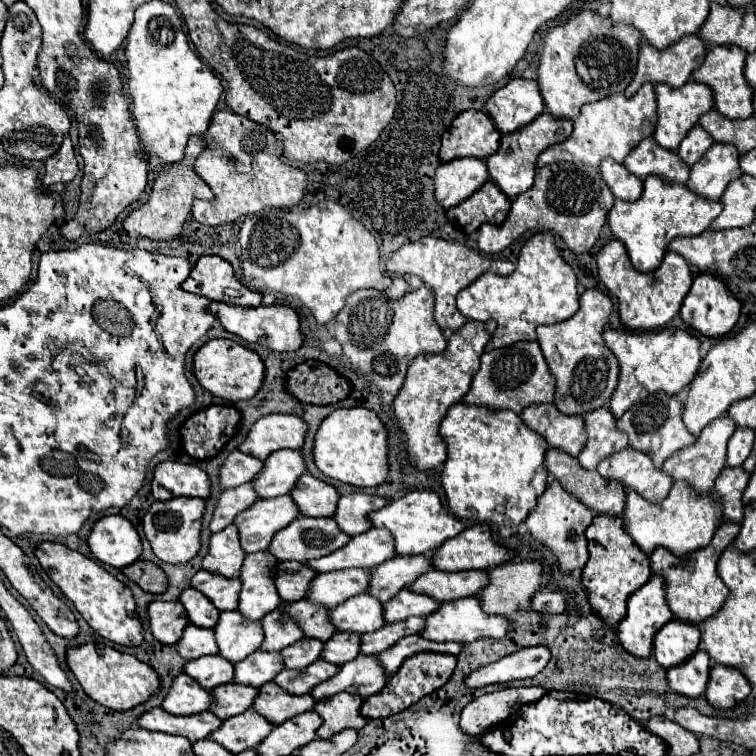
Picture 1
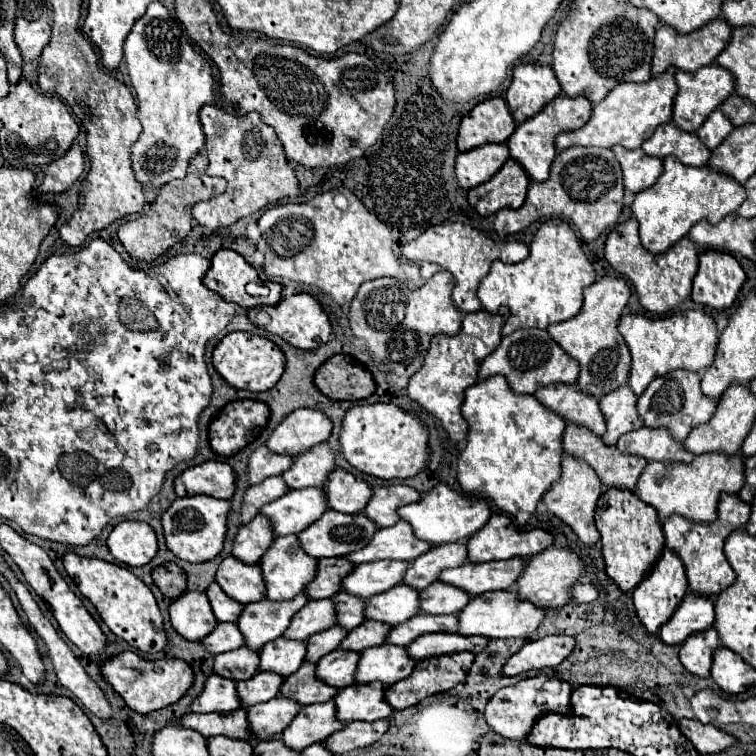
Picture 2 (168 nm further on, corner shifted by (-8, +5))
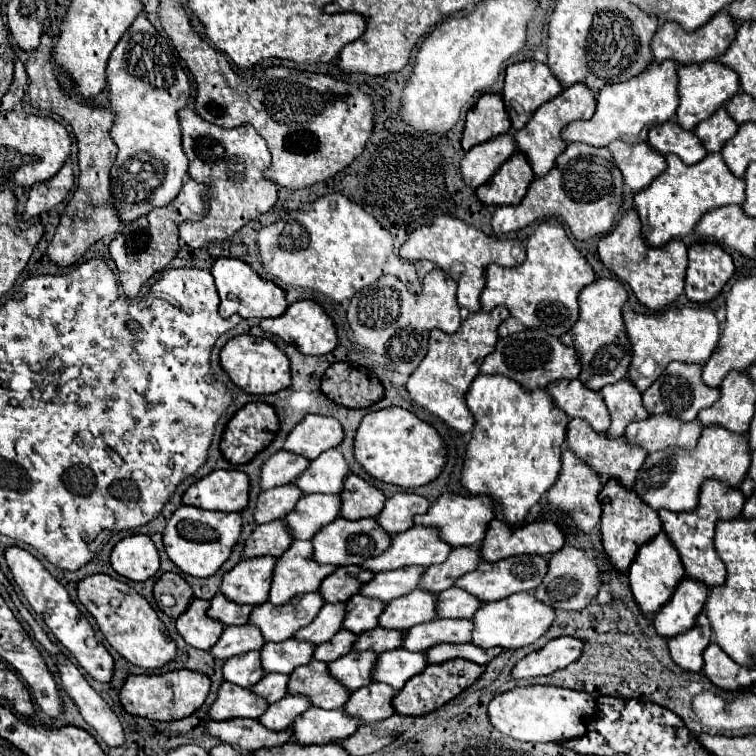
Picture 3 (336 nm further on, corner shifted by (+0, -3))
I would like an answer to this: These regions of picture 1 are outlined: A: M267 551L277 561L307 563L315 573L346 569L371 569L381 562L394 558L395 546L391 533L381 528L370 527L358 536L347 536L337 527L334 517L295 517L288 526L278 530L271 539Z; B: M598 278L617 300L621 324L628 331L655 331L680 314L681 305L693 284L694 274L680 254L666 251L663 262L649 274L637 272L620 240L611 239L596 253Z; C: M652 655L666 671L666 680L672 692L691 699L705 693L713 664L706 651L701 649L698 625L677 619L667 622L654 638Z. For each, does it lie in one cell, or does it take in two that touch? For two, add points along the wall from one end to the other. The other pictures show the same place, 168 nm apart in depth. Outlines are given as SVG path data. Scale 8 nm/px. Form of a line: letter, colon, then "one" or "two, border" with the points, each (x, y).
A: two, border (351, 537), (339, 549), (306, 562)
B: one
C: two, border (700, 648), (683, 663), (665, 670)

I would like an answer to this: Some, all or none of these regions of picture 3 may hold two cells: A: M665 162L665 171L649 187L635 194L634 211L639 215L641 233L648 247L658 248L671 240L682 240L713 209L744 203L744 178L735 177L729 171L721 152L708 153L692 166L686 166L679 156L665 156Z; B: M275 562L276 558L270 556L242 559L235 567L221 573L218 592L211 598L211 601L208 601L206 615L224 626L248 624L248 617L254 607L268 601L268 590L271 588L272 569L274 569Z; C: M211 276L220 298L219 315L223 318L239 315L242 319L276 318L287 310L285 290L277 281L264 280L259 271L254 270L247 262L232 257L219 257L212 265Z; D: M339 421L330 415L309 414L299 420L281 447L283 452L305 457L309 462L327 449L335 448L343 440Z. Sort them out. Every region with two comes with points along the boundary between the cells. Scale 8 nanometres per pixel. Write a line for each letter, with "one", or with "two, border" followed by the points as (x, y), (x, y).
A: one
B: two, border (218, 592), (228, 600), (239, 604), (250, 604), (253, 607)
C: one
D: one

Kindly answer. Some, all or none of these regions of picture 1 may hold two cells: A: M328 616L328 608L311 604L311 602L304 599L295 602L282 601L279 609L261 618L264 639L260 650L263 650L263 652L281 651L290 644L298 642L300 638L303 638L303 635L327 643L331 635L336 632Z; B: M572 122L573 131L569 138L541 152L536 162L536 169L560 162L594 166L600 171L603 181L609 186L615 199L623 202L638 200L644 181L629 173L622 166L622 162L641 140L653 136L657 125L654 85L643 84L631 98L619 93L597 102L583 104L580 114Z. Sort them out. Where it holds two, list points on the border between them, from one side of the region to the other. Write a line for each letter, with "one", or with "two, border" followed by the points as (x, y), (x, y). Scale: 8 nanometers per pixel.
A: two, border (279, 608), (292, 620), (304, 634)
B: two, border (621, 163), (610, 157), (605, 157), (598, 167)

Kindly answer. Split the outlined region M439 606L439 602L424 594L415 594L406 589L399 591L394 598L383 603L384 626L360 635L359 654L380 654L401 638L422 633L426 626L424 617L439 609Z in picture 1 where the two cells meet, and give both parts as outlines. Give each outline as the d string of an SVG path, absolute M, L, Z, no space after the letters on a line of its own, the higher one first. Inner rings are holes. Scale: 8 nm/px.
M403 589L394 598L383 603L383 619L385 623L394 623L414 616L426 617L439 609L439 606L440 603L429 596Z
M418 616L400 622L385 623L380 630L360 635L359 654L369 656L380 654L394 646L401 638L422 633L425 626L424 617Z

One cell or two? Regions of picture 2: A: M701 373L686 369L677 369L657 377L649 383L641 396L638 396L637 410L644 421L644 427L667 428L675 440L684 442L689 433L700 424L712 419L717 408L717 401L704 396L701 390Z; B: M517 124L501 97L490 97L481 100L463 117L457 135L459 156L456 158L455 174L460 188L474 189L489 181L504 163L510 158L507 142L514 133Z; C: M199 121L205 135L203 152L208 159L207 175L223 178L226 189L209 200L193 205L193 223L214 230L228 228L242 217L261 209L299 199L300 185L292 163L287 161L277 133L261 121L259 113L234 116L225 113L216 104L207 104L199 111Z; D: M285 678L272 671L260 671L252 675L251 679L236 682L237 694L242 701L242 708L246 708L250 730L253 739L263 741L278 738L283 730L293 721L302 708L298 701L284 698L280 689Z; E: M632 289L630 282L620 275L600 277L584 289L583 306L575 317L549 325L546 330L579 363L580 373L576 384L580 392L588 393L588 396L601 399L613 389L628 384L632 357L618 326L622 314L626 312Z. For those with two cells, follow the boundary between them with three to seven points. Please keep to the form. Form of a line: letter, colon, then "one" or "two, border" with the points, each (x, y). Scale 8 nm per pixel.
A: one
B: two, border (505, 142), (489, 142), (460, 152)
C: one
D: two, border (279, 694), (263, 702), (251, 704), (246, 708)
E: one

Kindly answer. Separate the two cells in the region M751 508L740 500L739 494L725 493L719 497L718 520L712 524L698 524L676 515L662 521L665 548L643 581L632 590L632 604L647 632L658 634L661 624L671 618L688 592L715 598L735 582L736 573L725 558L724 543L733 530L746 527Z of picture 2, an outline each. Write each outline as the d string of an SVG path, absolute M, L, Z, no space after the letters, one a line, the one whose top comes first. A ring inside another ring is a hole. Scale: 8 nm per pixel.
M725 493L719 497L718 520L712 524L698 524L676 515L662 521L665 548L680 557L686 569L690 592L715 598L735 582L736 573L725 558L724 543L733 530L746 527L751 508L750 504L740 500L739 494L731 496Z
M664 548L643 581L640 581L639 586L632 590L632 604L634 604L636 615L643 623L644 629L647 629L647 632L653 635L658 634L661 624L666 623L671 618L688 592L690 592L690 589L686 569L680 557L675 552Z

